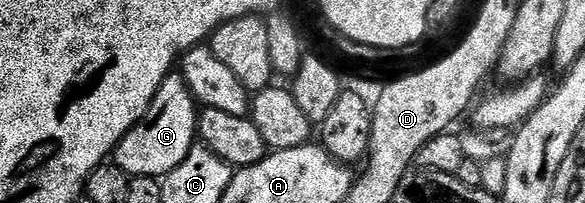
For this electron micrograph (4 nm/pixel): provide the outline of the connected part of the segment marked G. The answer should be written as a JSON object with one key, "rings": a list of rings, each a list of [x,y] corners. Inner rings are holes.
{"rings":[[[179,73],[167,75],[148,112],[128,130],[126,137],[122,137],[116,146],[114,161],[130,176],[160,179],[178,169],[178,165],[186,161],[190,149],[197,146],[196,126],[199,120],[196,98],[190,93],[184,76]]]}

